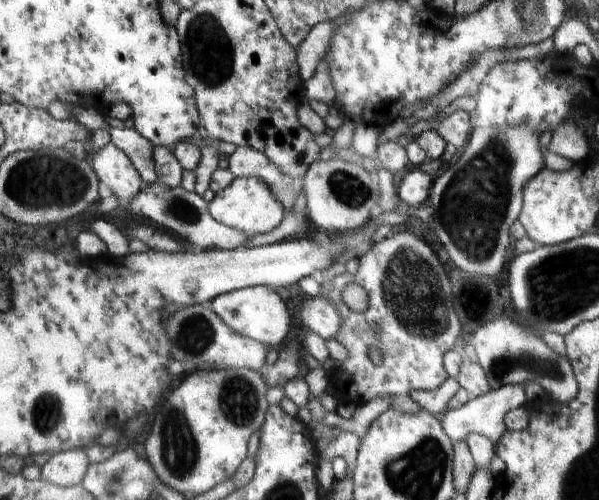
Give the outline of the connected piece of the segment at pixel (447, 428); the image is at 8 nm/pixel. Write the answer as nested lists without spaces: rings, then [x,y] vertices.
[[[523,383],[506,384],[497,390],[489,391],[486,395],[471,399],[460,408],[445,412],[440,418],[443,430],[447,433],[449,440],[452,443],[463,441],[469,433],[476,432],[487,436],[496,446],[501,441],[503,434],[507,432],[504,425],[506,412],[526,404],[526,386],[527,384]]]

